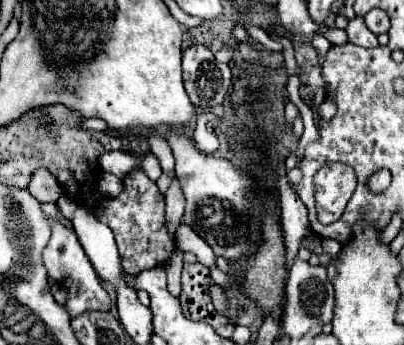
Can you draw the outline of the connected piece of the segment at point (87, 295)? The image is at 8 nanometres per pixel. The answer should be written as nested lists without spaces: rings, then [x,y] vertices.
[[[51,220],[53,224],[53,236],[47,244],[47,248],[43,250],[43,264],[47,268],[47,274],[49,278],[57,280],[69,294],[67,302],[65,302],[65,308],[71,316],[79,316],[87,310],[101,310],[101,312],[107,312],[109,306],[111,306],[111,300],[109,300],[109,294],[103,290],[103,286],[99,284],[97,280],[97,274],[87,258],[87,254],[83,252],[75,232],[71,228],[67,228],[65,224],[61,222],[55,222]]]

